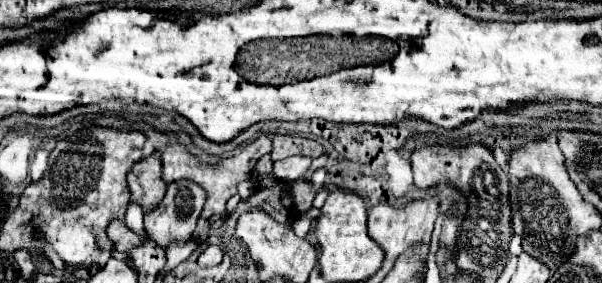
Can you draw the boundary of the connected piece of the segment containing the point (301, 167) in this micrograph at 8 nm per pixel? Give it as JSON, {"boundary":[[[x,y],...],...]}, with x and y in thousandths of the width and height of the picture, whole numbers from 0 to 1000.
{"boundary":[[[483,551],[473,565],[460,565],[453,580],[453,608],[463,636],[477,636],[477,643],[490,643],[497,629],[507,622],[507,608],[517,587],[517,558],[507,551]]]}

